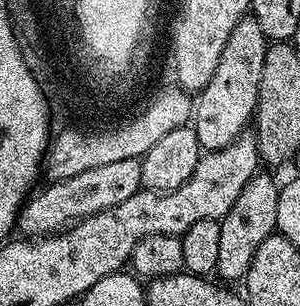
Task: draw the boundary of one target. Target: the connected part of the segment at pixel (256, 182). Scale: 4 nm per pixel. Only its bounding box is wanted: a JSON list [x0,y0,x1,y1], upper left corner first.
[216,173,279,280]

